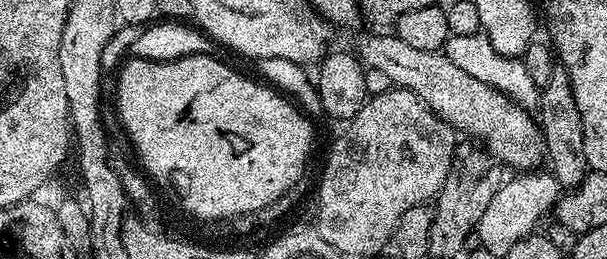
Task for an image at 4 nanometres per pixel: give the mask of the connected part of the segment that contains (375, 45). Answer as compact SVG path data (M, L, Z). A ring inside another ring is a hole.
M388 34L388 36L364 36L360 41L357 42L356 48L354 47L355 55L358 57L361 64L364 65L365 69L377 72L380 76L385 76L388 79L387 83L389 85L398 87L398 88L408 88L410 89L415 96L418 97L422 103L429 108L430 111L436 113L437 116L440 117L441 120L445 120L448 125L452 127L457 133L463 134L465 132L465 137L471 138L473 141L479 142L483 147L488 149L488 152L494 159L497 160L501 165L507 166L509 164L510 167L516 168L512 170L536 170L541 167L545 163L546 160L546 149L544 146L544 136L540 132L540 126L537 120L537 117L533 115L531 111L527 108L520 108L515 104L514 101L509 100L507 96L504 96L500 93L498 88L491 88L490 86L486 86L486 82L478 82L478 78L470 78L470 74L465 74L462 69L458 66L454 66L454 62L450 62L450 58L445 56L443 51L431 52L430 50L414 50L414 46L410 46L407 42L402 42L398 39L394 34Z

